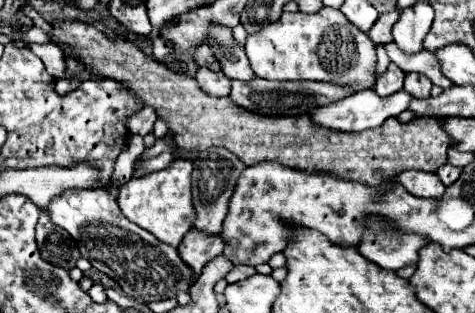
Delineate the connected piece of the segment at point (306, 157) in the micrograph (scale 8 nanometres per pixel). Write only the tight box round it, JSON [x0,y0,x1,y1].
[50,19,452,185]

